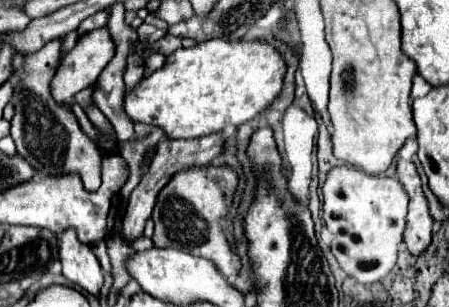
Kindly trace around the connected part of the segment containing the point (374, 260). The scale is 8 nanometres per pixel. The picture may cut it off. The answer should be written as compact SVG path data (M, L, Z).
M337 166L323 184L323 220L333 234L331 252L347 276L361 284L381 282L395 266L403 240L407 194L395 178L371 176L353 166Z

